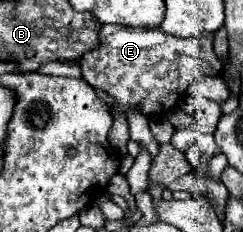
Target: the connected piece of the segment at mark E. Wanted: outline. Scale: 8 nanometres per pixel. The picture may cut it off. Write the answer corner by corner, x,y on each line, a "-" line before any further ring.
102,25
98,37
100,37
98,49
92,49
92,51
84,53
84,57
82,57
80,69
82,69
84,79
92,87
98,87
98,89
106,91
108,95
112,95
120,103
122,109
126,109
128,105
134,105
146,117
174,109
180,95
186,93
188,85
192,85
192,81
196,77
220,75
224,69
224,63
220,63
220,59
216,57
214,49
212,49
212,35
178,39
178,37
164,33
162,29
132,29
132,27
124,27
124,25

